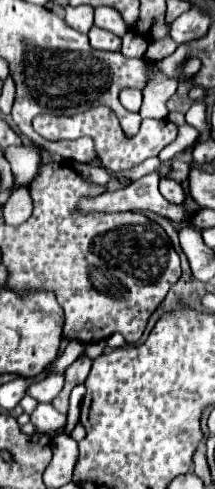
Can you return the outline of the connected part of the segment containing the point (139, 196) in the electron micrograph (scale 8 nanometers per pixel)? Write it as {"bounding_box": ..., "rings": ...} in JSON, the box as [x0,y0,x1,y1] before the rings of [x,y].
{"bounding_box":[78,174,192,222],"rings":[[[148,174],[116,192],[84,196],[78,202],[78,210],[82,214],[90,214],[90,212],[114,214],[114,212],[124,212],[124,210],[150,210],[174,222],[190,218],[192,212],[186,212],[182,206],[170,204],[162,198],[162,194],[158,192],[158,180],[160,180],[158,174]]]}

